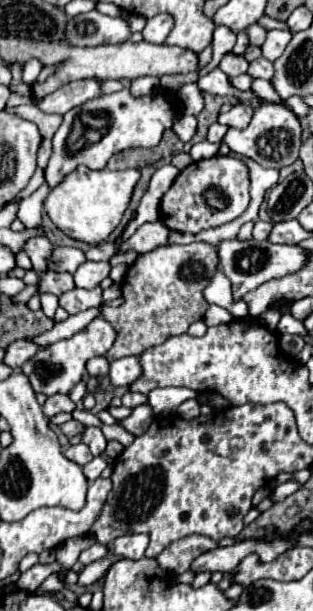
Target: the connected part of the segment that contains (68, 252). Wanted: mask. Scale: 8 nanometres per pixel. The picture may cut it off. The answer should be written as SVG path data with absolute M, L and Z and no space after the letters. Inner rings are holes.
M58 246L54 248L52 252L52 258L48 262L48 270L54 270L54 272L70 272L74 274L76 268L86 262L86 256L82 250L78 248L68 248L68 246Z

